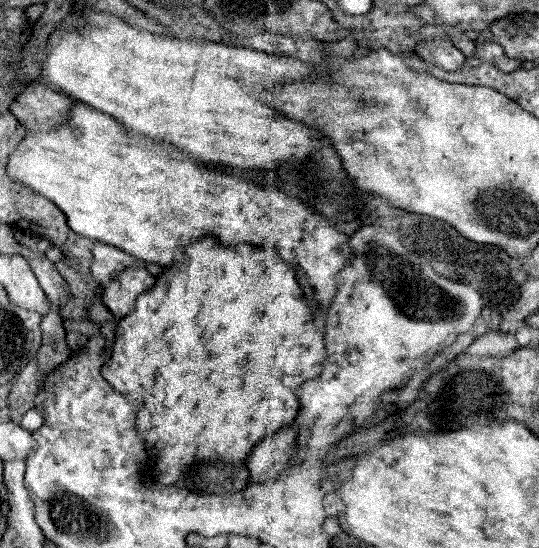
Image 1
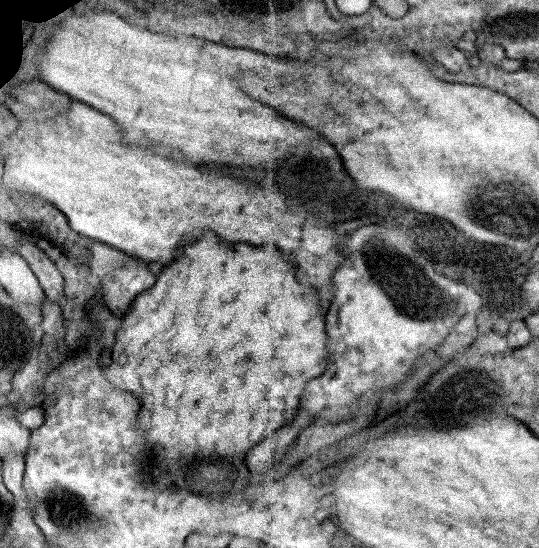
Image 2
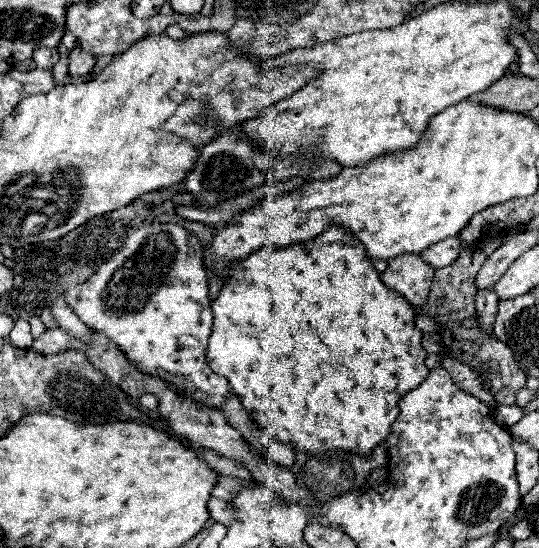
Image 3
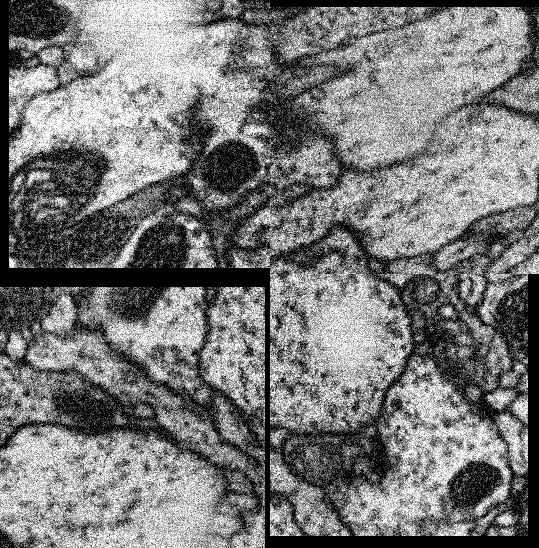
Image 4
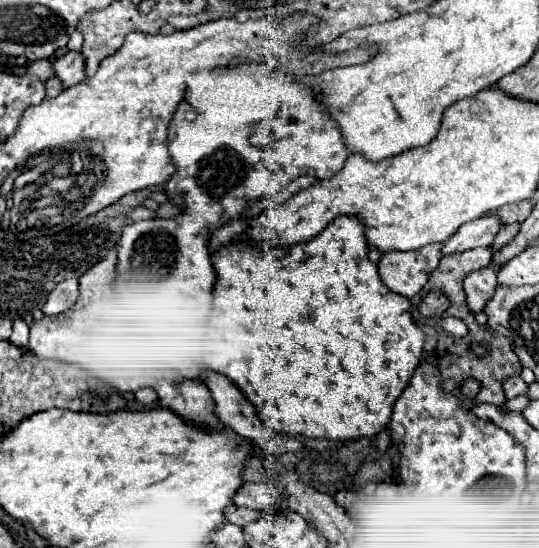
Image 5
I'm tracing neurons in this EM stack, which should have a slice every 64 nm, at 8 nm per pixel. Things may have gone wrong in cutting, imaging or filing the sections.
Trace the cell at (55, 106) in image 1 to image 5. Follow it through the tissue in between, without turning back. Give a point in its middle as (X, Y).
(528, 84)

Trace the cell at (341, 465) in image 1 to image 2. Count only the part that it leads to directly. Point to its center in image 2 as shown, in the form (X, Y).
(323, 481)

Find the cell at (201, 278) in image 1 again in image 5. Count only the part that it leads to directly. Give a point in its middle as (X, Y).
(322, 349)

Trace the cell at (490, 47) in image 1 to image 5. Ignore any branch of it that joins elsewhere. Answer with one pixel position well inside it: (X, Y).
(43, 66)

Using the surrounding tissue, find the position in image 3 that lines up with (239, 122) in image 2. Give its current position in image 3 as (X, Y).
(299, 122)

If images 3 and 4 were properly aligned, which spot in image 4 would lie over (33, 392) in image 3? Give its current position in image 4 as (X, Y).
(28, 404)

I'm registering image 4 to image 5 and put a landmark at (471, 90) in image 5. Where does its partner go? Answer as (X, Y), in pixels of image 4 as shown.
(471, 97)

